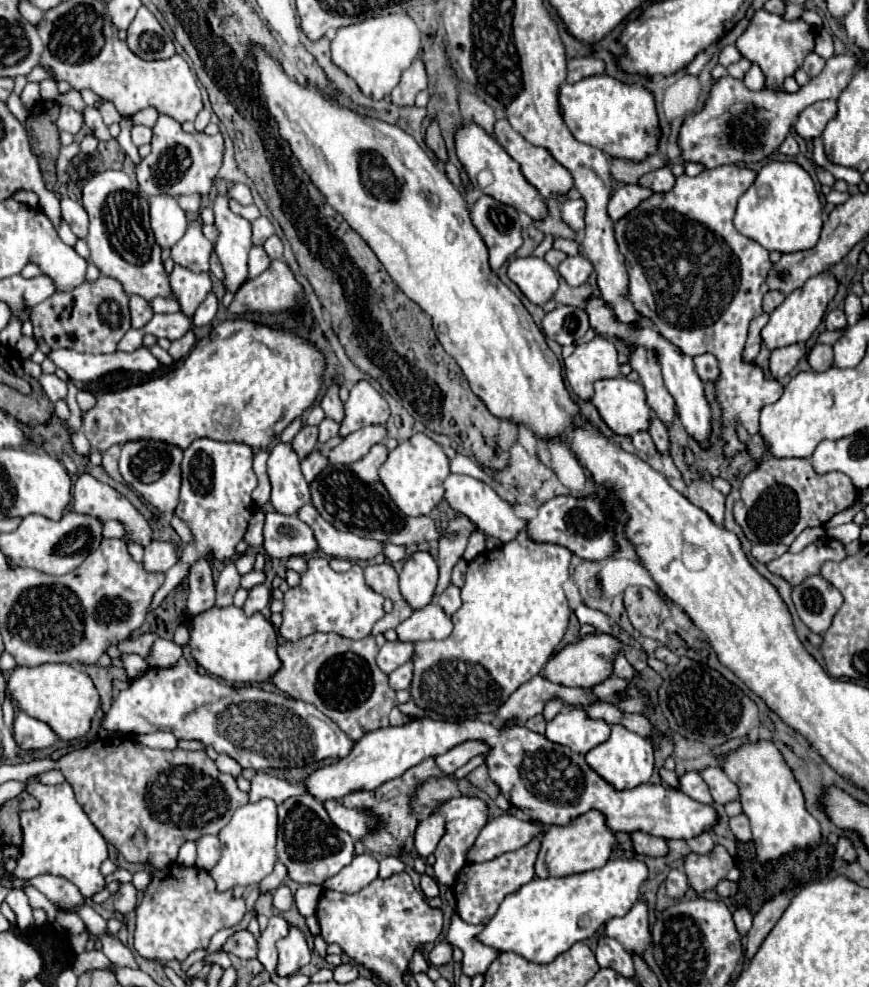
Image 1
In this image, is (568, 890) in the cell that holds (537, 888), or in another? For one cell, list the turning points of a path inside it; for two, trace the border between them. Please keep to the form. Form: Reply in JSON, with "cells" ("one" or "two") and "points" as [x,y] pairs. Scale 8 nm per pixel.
{"cells":"one","points":[[543,899]]}

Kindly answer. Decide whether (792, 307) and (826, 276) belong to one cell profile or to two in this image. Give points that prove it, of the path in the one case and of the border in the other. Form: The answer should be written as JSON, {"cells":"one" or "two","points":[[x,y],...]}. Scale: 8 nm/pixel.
{"cells":"one","points":[[798,302]]}

